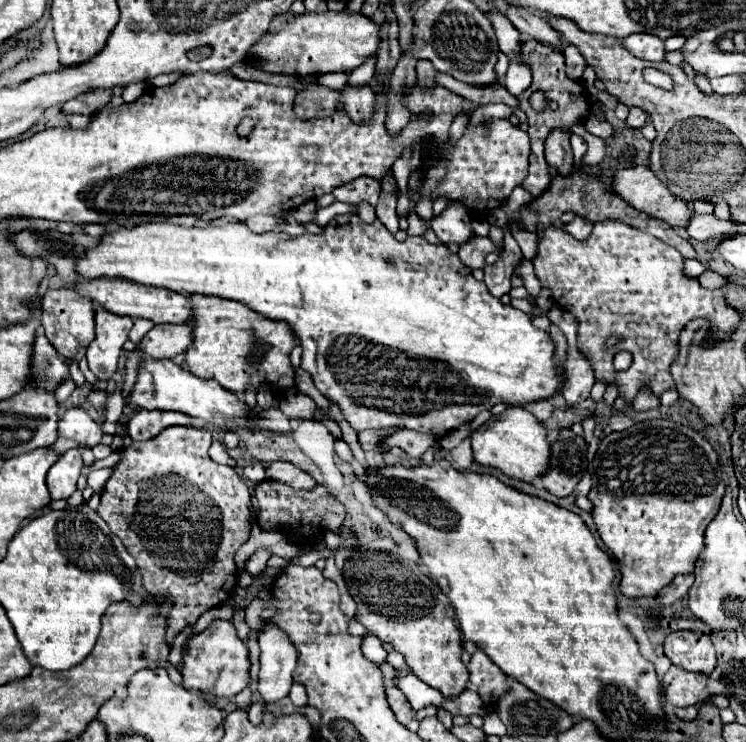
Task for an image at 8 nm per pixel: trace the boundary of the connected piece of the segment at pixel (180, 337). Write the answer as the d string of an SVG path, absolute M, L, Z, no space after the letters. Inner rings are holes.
M156 324L138 344L138 348L144 352L146 358L162 360L162 358L174 358L176 354L182 354L188 350L188 344L192 342L192 332L188 332L188 324Z

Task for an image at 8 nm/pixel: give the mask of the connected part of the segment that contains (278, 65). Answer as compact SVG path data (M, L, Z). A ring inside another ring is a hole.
M342 10L342 12L320 12L320 14L314 14L314 12L304 12L304 14L292 14L292 12L286 12L284 16L272 20L270 24L270 30L268 34L264 34L250 50L252 56L256 56L262 64L260 64L260 70L264 72L276 72L276 74L308 74L308 72L350 72L354 68L358 68L362 64L362 60L366 58L372 58L376 56L378 52L378 46L380 46L382 38L380 38L380 26L360 14L360 12L348 12L348 10Z

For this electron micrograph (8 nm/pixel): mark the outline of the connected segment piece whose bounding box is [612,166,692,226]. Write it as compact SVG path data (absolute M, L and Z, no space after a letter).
M632 166L632 168L616 170L612 176L612 190L620 198L624 198L630 206L634 206L640 212L646 212L648 216L654 216L670 226L686 226L688 218L692 216L692 212L688 210L688 204L684 200L680 200L678 196L672 196L672 192L668 192L666 184L662 184L648 166Z

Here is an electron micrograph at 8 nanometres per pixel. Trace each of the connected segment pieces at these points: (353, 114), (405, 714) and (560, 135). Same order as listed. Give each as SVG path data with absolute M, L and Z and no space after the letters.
M342 88L340 104L344 112L352 118L352 122L370 122L374 116L374 106L376 106L376 94L372 88Z
M388 686L386 698L388 698L388 704L390 704L390 708L392 708L392 712L394 712L394 716L398 718L400 724L408 724L414 718L414 712L408 704L408 698L404 696L402 690L398 690L396 686Z
M552 130L552 134L546 140L546 162L560 174L570 176L574 172L574 160L572 160L572 148L570 148L570 136L562 130Z

